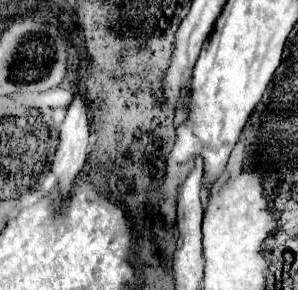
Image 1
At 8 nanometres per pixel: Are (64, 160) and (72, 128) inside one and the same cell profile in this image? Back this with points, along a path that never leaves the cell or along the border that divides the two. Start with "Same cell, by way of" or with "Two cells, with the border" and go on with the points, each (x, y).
Same cell, by way of (67, 144)

